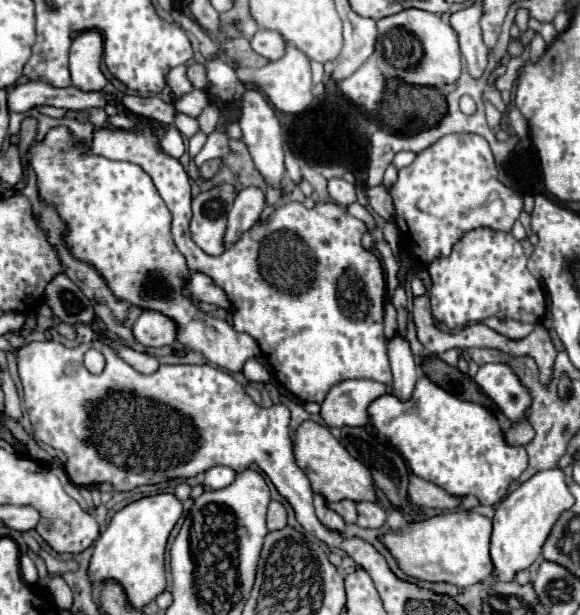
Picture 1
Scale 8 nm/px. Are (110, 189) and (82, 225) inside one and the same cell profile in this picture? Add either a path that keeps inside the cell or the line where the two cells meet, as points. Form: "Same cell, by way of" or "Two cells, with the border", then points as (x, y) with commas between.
Same cell, by way of (105, 198), (84, 229)

